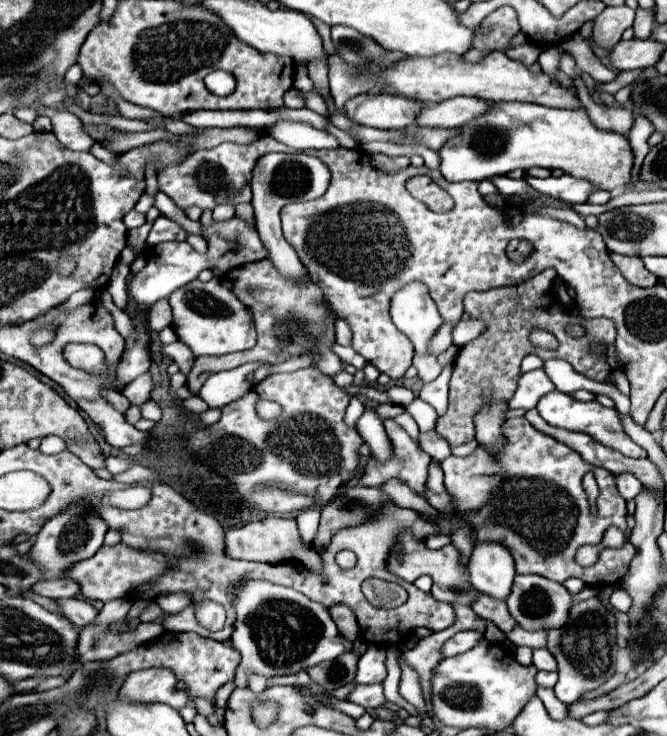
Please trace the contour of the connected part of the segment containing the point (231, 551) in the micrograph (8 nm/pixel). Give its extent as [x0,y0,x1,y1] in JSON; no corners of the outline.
[224,518,322,572]

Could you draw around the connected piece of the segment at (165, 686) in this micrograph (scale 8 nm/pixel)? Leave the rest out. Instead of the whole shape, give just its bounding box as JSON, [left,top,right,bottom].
[120,668,194,710]

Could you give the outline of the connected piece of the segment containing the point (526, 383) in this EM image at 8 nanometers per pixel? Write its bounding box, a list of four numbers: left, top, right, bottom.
[508,368,554,408]

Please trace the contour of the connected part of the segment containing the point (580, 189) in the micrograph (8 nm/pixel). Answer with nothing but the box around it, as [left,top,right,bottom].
[526,174,598,204]

